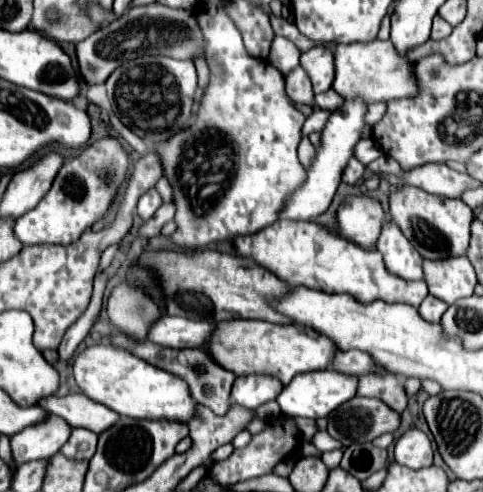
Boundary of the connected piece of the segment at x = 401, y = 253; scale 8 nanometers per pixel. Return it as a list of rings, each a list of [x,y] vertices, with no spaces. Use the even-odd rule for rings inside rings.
[[[389,221],[381,231],[377,249],[383,255],[385,267],[403,279],[423,279],[423,257],[413,249],[413,245],[403,237],[401,229]]]

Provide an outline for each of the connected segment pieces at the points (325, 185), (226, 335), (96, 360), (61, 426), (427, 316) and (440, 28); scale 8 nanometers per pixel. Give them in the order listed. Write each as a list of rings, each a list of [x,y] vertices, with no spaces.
[[[361,99],[345,101],[345,105],[341,109],[333,111],[333,115],[329,117],[329,121],[321,133],[321,147],[317,149],[313,165],[307,171],[307,181],[303,187],[299,187],[287,199],[287,205],[281,213],[281,219],[309,221],[309,219],[321,215],[323,211],[327,211],[327,207],[331,205],[331,199],[341,183],[341,171],[345,169],[347,161],[353,157],[355,143],[361,139],[361,131],[365,127],[365,111],[367,111],[367,105]]]
[[[233,319],[217,323],[217,333],[213,335],[213,341],[209,341],[209,345],[205,347],[209,349],[209,355],[213,357],[213,361],[217,361],[217,365],[221,365],[223,369],[231,369],[237,377],[251,373],[273,375],[283,385],[287,385],[297,373],[327,369],[333,353],[337,351],[329,337],[313,331],[311,327],[295,323],[275,325],[255,319]]]
[[[109,343],[83,349],[83,353],[79,353],[73,363],[73,375],[87,397],[125,417],[189,423],[197,411],[197,403],[193,397],[189,397],[189,385],[185,385],[181,377],[173,377],[171,373],[157,369],[133,353]]]
[[[49,413],[49,421],[41,425],[29,425],[21,433],[15,433],[11,437],[13,459],[19,465],[25,461],[49,459],[61,449],[61,445],[65,445],[65,441],[69,439],[69,433],[71,433],[69,423]]]
[[[427,295],[425,301],[423,301],[421,307],[419,307],[419,313],[421,313],[421,317],[423,317],[425,321],[439,323],[441,317],[443,317],[443,313],[447,311],[447,307],[449,307],[449,305],[447,305],[445,301],[441,301],[441,299],[433,297],[433,295]]]
[[[435,15],[435,19],[433,19],[433,29],[431,29],[431,39],[445,39],[445,37],[449,37],[449,33],[451,33],[451,25],[449,23],[445,23],[439,15]]]

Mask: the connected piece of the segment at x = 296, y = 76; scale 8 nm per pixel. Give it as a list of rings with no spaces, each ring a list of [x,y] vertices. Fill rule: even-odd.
[[[301,67],[293,69],[285,77],[285,91],[295,103],[303,103],[303,105],[311,105],[311,107],[315,105],[315,95],[313,95],[313,89],[311,89],[311,81]]]

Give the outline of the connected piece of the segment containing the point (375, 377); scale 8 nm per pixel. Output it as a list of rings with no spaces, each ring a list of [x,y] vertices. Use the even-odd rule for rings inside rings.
[[[367,373],[365,377],[359,377],[357,395],[381,399],[397,413],[401,413],[407,407],[407,395],[403,389],[403,381],[399,381],[395,375]]]

